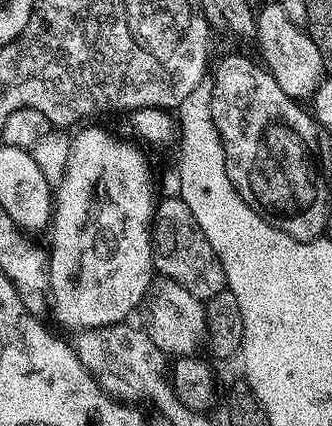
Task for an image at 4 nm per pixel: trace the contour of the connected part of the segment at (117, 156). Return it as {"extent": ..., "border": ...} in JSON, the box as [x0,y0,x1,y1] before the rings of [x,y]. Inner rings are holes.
{"extent":[49,124,157,332],"border":[[[87,124],[83,131],[78,135],[77,133],[72,137],[71,147],[69,148],[69,164],[65,164],[65,176],[61,180],[59,186],[54,187],[53,190],[53,225],[50,227],[51,230],[51,246],[49,250],[49,261],[51,263],[51,288],[49,291],[50,299],[53,301],[53,310],[55,306],[56,318],[65,326],[69,326],[73,332],[81,330],[88,330],[89,328],[101,328],[102,326],[117,326],[128,321],[127,318],[131,313],[138,311],[143,304],[143,297],[147,294],[147,289],[150,288],[153,281],[153,267],[151,264],[151,224],[155,221],[155,207],[157,205],[157,193],[155,194],[155,182],[151,179],[151,166],[147,163],[147,158],[134,146],[131,142],[126,142],[123,138],[118,138],[115,134],[110,134],[107,130],[102,130],[99,126],[91,126],[95,124]]]}

